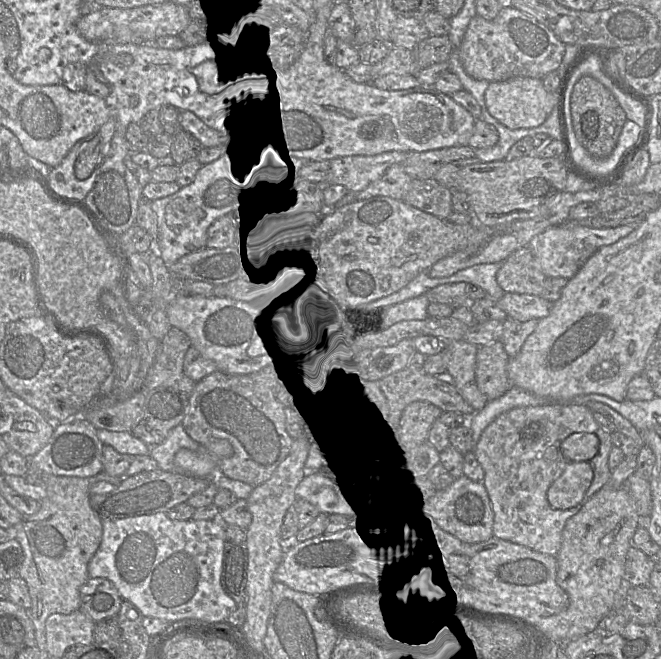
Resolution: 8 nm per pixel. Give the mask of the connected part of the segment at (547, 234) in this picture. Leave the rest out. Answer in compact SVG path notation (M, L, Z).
M566 221L535 235L527 247L534 255L546 277L571 279L599 248L617 242L630 234L636 227L637 224L611 228L591 228L572 221Z

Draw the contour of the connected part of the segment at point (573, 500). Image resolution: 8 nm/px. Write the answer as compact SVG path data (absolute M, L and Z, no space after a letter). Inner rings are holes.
M547 402L538 406L516 407L499 415L483 430L472 450L484 471L482 483L494 514L493 537L556 556L567 520L610 481L612 471L608 460L612 447L611 434L596 423L593 412L580 402ZM574 433L593 433L599 439L599 451L590 461L571 462L562 455L561 443Z

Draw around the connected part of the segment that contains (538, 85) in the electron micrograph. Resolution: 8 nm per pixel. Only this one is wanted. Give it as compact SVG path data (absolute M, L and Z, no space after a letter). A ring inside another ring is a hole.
M525 76L490 82L484 98L488 112L509 129L540 126L557 103L556 92L548 92L543 86L542 79Z

